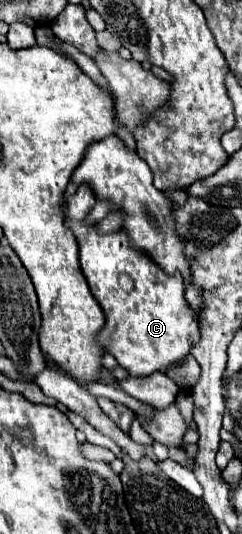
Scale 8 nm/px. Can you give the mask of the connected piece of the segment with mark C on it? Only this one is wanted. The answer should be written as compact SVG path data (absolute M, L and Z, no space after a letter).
M65 220L65 226L77 238L83 276L107 318L99 342L115 356L119 366L131 376L149 376L185 358L191 346L199 342L199 326L185 300L183 276L163 272L147 252L131 246L123 230L99 234L99 226L87 220Z

